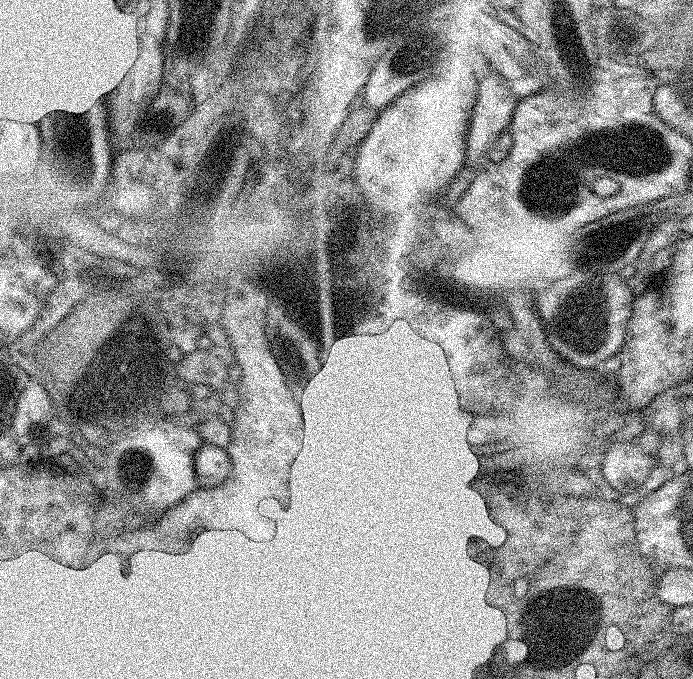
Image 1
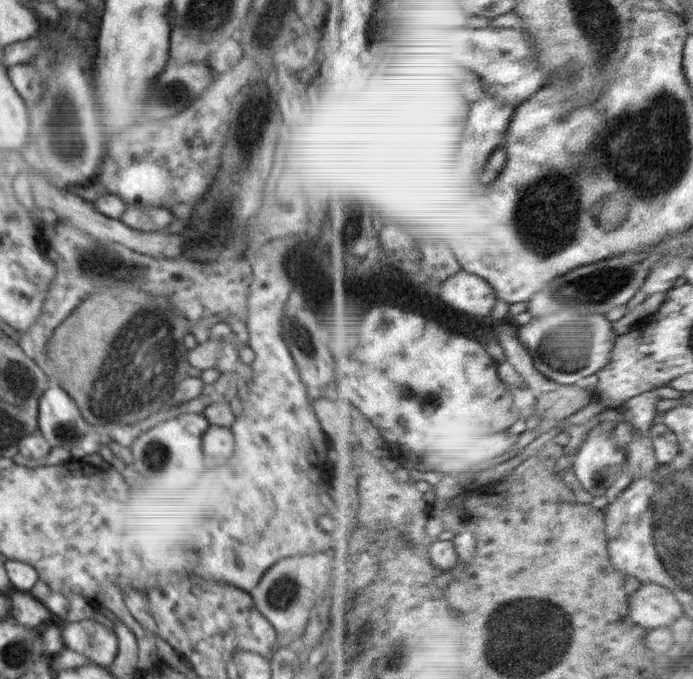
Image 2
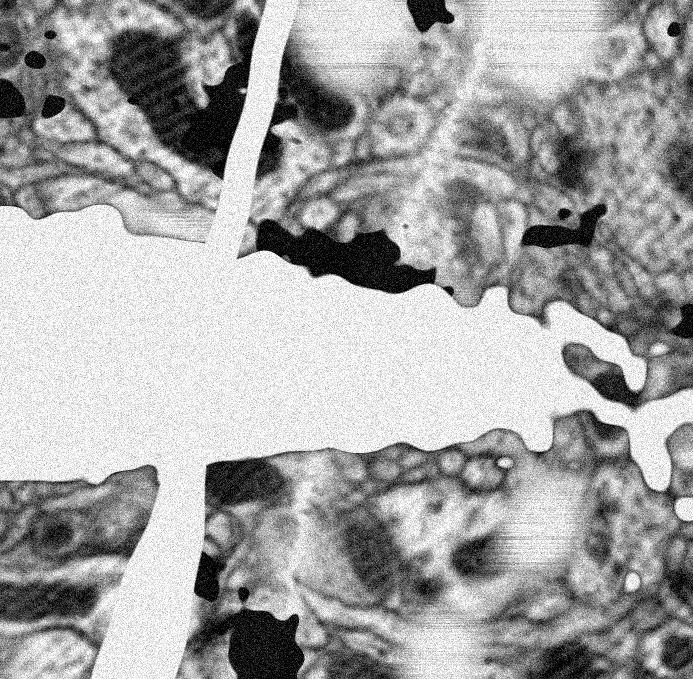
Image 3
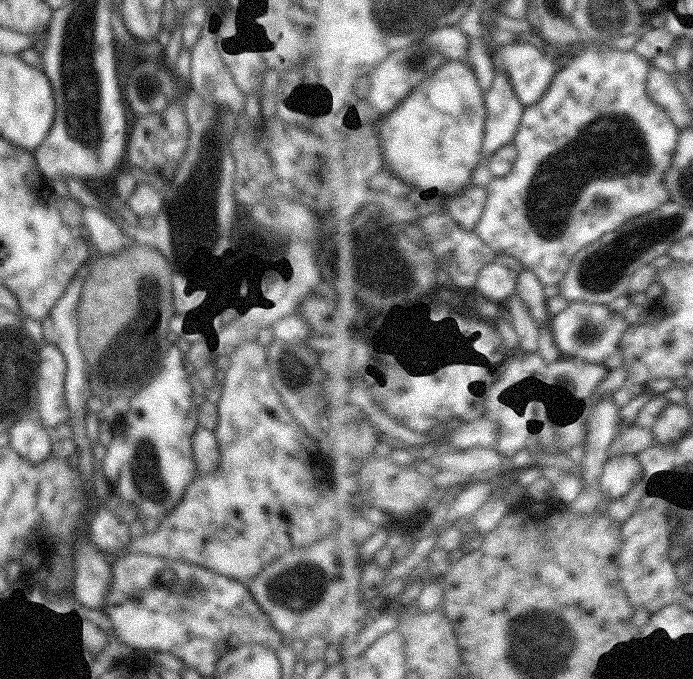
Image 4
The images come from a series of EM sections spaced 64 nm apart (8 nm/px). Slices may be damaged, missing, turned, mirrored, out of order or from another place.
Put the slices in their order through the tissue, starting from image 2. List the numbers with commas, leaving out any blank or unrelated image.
2, 1, 4, 3

